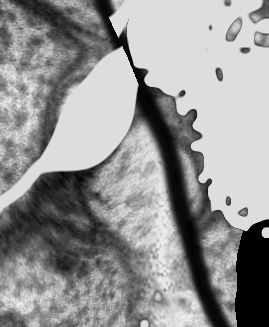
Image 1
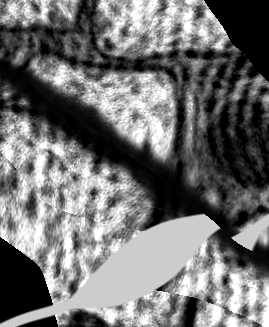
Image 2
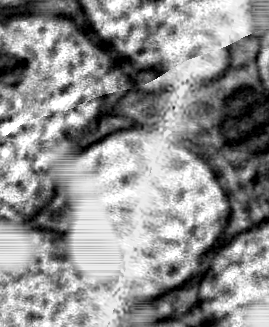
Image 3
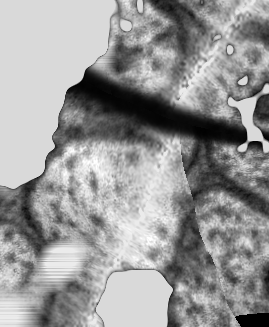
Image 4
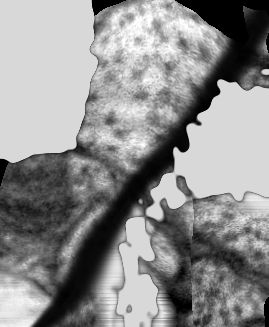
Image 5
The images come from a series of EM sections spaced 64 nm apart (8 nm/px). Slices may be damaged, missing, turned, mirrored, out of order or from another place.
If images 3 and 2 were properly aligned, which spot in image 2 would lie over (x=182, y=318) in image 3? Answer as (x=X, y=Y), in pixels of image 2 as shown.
(x=75, y=28)

